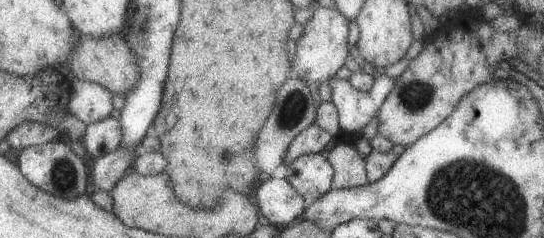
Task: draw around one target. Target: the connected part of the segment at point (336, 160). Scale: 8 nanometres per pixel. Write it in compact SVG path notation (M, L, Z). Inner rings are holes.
M334 145L326 160L333 170L333 188L358 188L367 185L365 158L350 145Z

